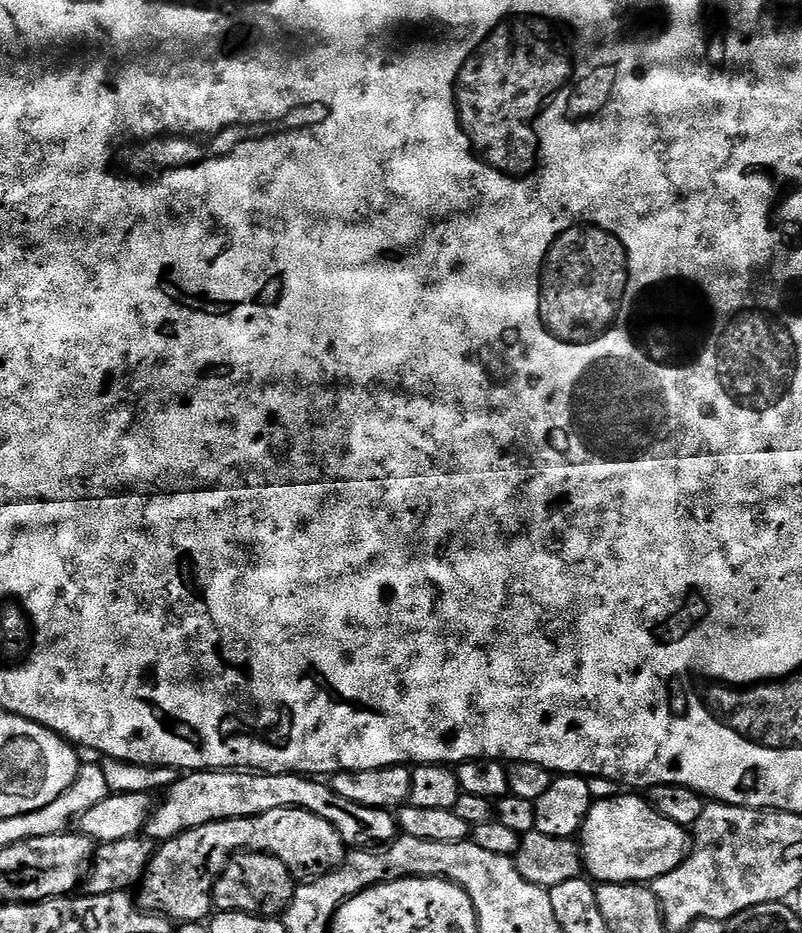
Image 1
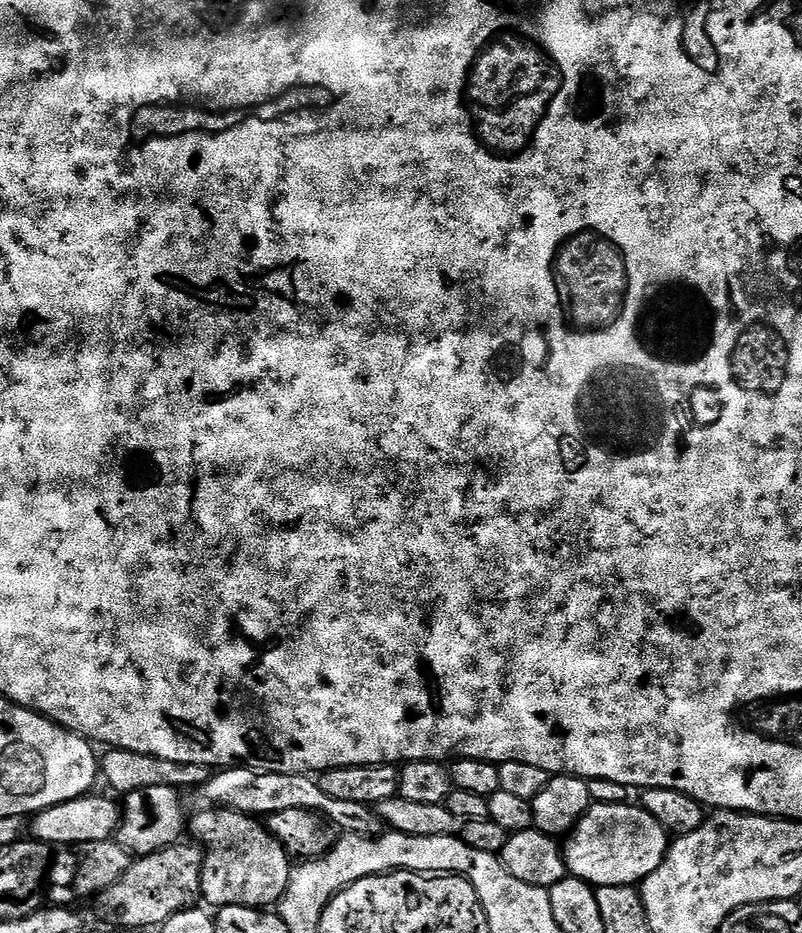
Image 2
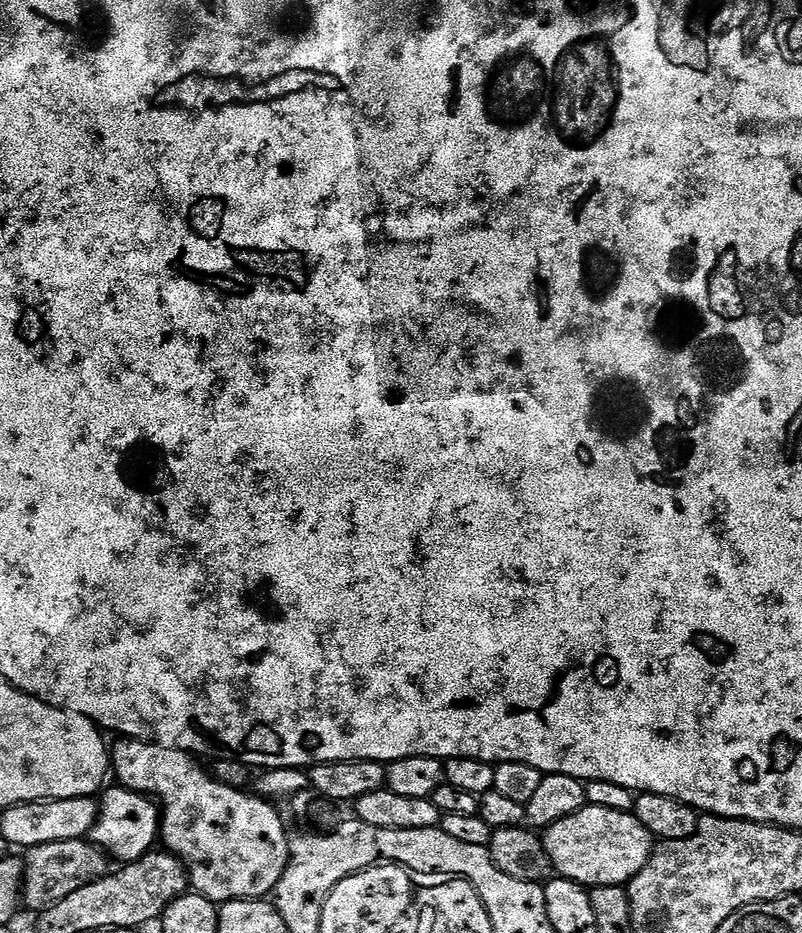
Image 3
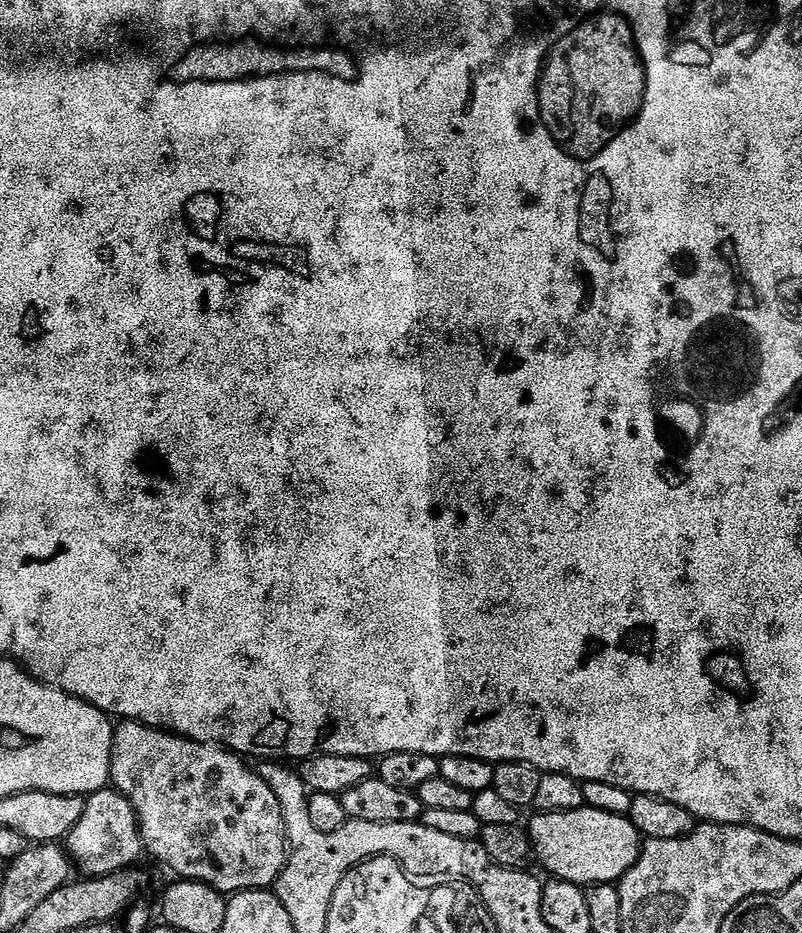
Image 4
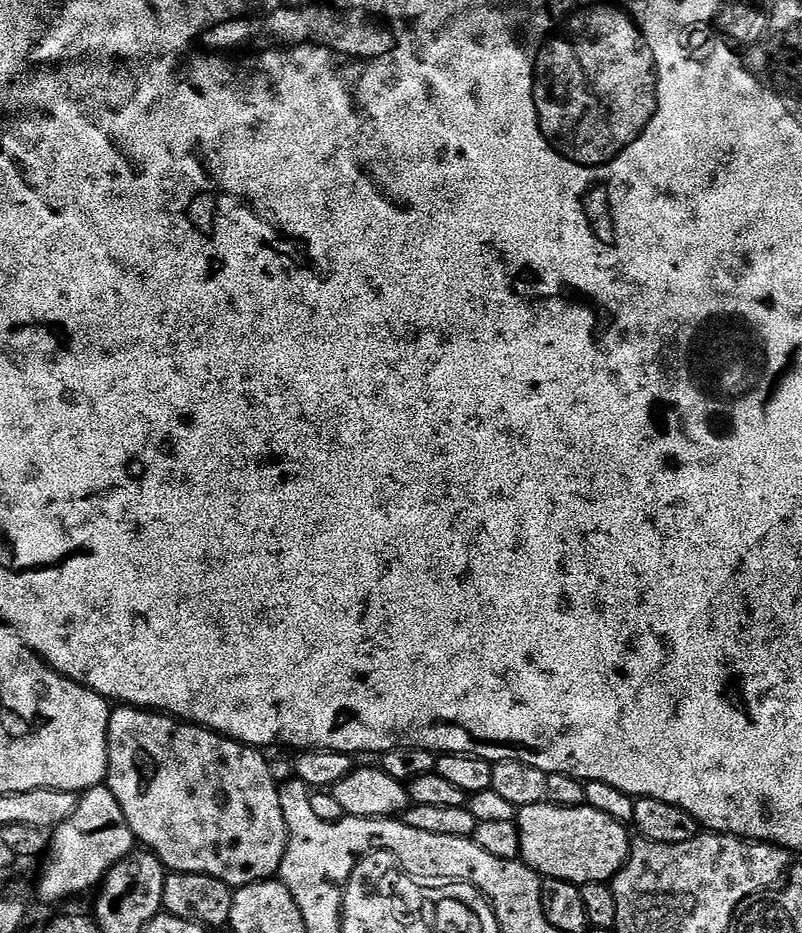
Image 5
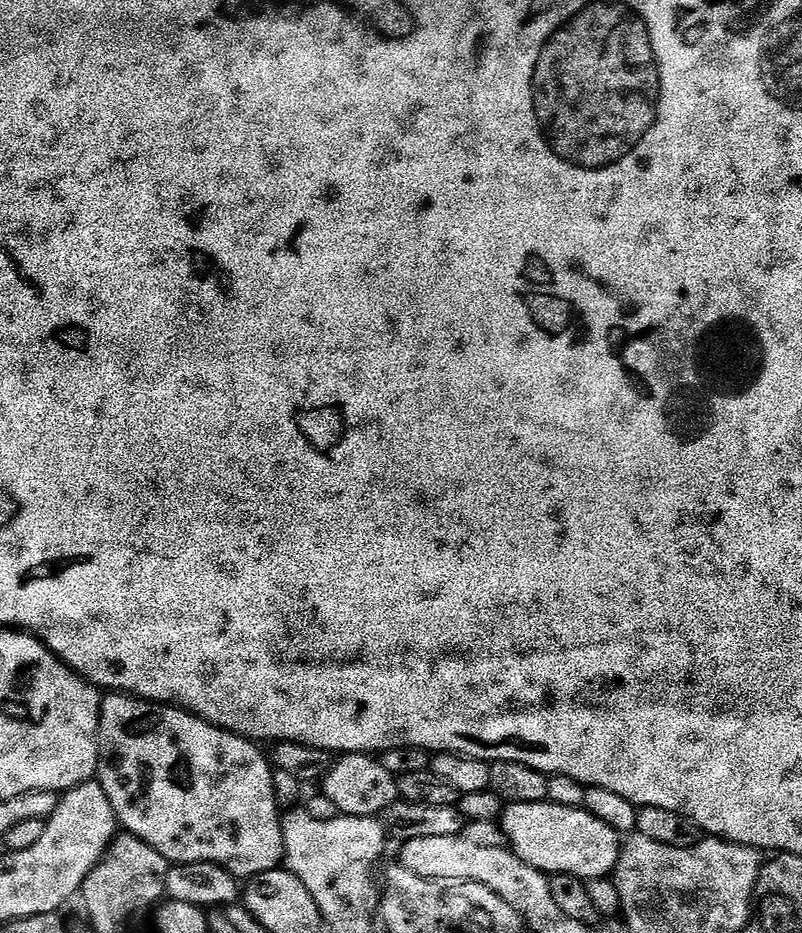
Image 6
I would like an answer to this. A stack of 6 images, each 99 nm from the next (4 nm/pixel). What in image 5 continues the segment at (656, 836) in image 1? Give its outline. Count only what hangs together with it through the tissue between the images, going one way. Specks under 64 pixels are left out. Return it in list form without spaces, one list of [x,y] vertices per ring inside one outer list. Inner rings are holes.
[[[550,803],[535,804],[519,809],[520,855],[523,863],[535,870],[541,877],[550,880],[565,880],[577,886],[581,884],[603,884],[611,881],[624,867],[628,858],[630,835],[621,821],[610,818],[590,807],[559,808]]]

